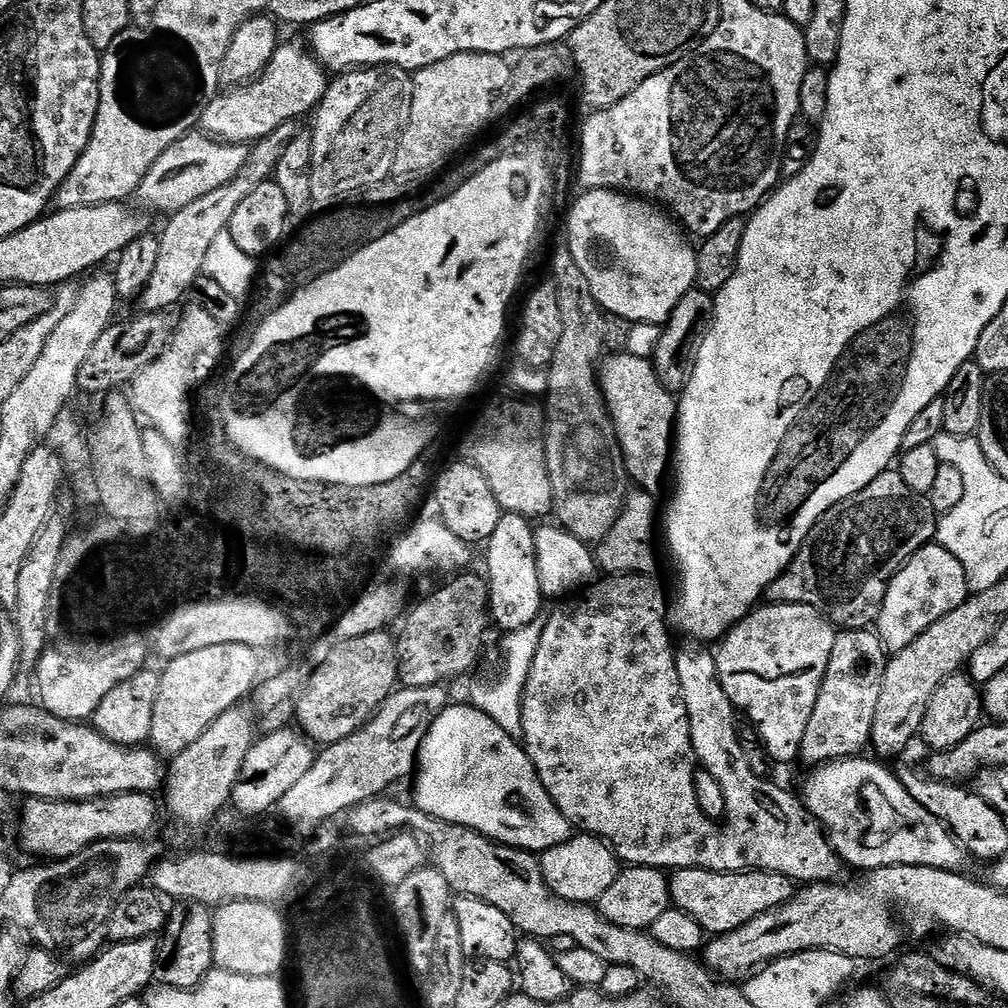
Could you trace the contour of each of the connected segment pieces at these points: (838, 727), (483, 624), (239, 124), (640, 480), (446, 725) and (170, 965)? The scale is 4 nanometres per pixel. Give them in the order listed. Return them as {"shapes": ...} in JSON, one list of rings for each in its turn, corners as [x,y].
{"shapes":[[[[868,628],[837,631],[834,650],[830,650],[830,662],[818,690],[818,702],[814,702],[814,714],[810,714],[806,734],[802,734],[801,761],[815,766],[830,760],[847,760],[859,757],[863,753],[860,751],[869,747],[874,710],[878,710],[878,694],[882,694],[885,663],[886,649],[875,631]]],[[[460,574],[432,592],[402,620],[404,629],[396,642],[396,675],[405,688],[447,685],[447,680],[464,676],[476,664],[484,631],[490,628],[488,585],[485,577]]],[[[281,42],[274,58],[254,80],[243,86],[232,86],[212,97],[202,110],[199,131],[203,135],[223,140],[226,144],[251,146],[278,130],[278,126],[299,121],[299,116],[315,113],[326,94],[330,76],[307,47]]],[[[625,351],[608,354],[601,359],[598,365],[598,379],[608,407],[608,416],[612,419],[616,431],[620,453],[624,455],[624,469],[628,472],[629,481],[641,492],[659,493],[659,488],[664,484],[664,475],[667,472],[669,475],[670,461],[674,456],[677,397],[662,386],[651,360],[634,358]]],[[[451,703],[437,715],[420,746],[415,807],[435,820],[462,825],[500,844],[542,854],[572,835],[572,825],[546,793],[523,745],[471,703]]],[[[180,902],[167,913],[164,931],[156,950],[155,979],[175,988],[196,988],[213,971],[214,926],[213,909],[207,904]]]]}

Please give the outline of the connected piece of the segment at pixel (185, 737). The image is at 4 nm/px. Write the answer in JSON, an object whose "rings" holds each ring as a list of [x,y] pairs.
{"rings":[[[246,644],[206,646],[194,654],[182,654],[167,661],[160,672],[158,702],[154,702],[150,744],[157,753],[186,750],[226,710],[237,707],[258,683],[262,660],[257,649]]]}

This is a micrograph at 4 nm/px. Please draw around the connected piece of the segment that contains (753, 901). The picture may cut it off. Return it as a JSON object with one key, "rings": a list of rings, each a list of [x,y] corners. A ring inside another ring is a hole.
{"rings":[[[677,868],[668,882],[671,903],[690,914],[708,934],[733,932],[746,926],[750,918],[758,918],[758,914],[766,914],[766,910],[774,910],[791,900],[793,891],[794,881],[790,877],[768,871],[711,872],[700,868]]]}

